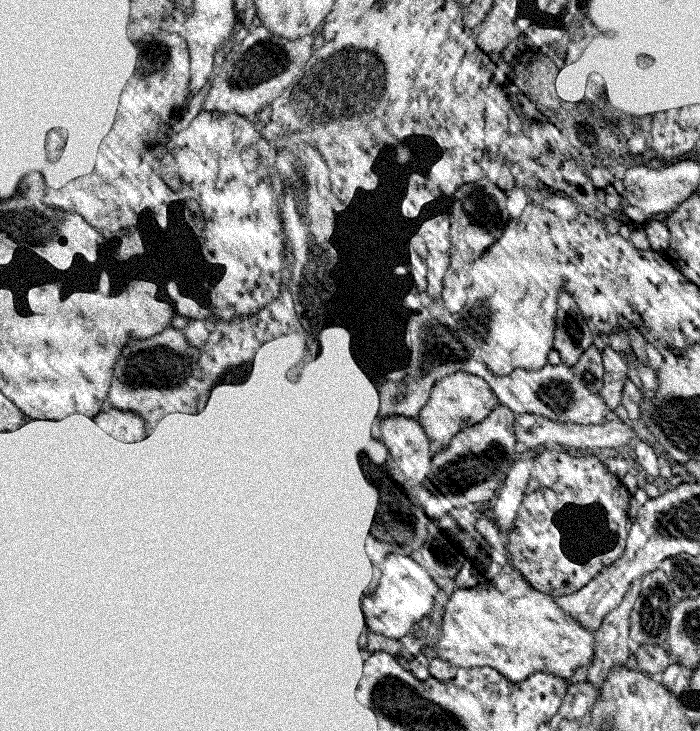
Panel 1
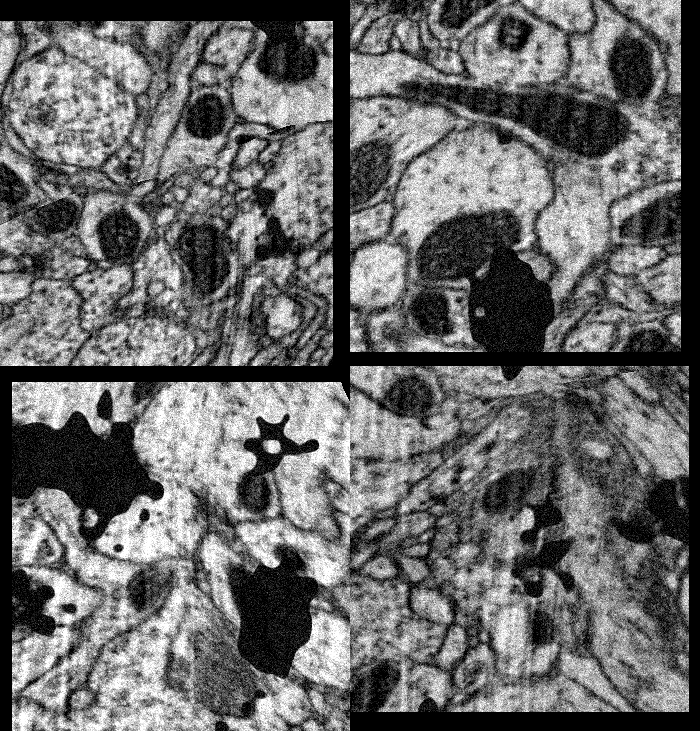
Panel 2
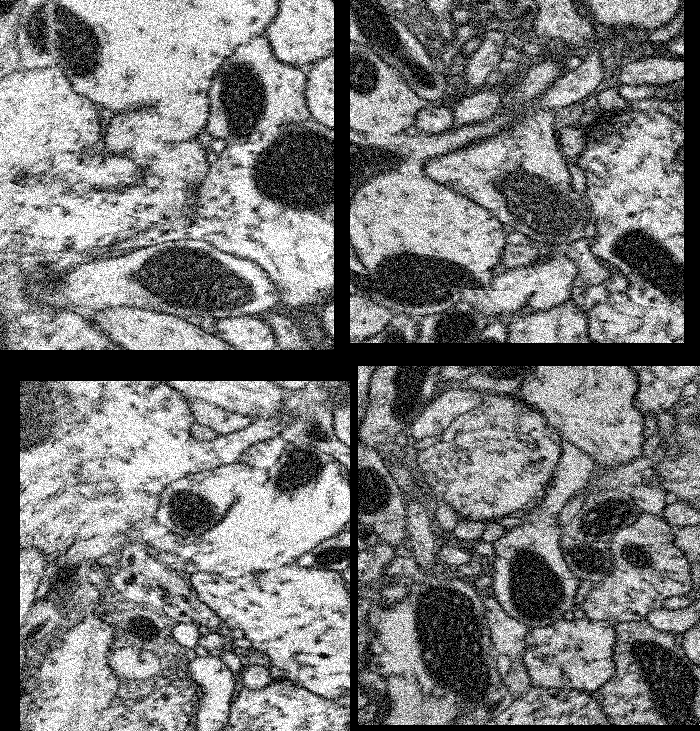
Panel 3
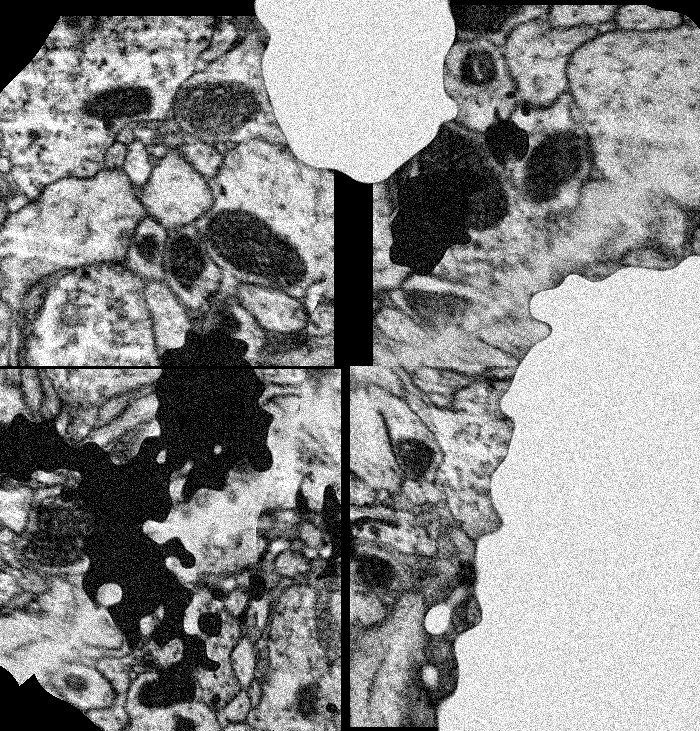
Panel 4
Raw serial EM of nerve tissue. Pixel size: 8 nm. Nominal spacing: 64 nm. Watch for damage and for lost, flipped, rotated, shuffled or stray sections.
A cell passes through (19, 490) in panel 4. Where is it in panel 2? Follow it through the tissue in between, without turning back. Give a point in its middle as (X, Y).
(155, 264)

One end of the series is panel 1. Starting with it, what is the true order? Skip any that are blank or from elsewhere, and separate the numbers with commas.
1, 3, 4, 2

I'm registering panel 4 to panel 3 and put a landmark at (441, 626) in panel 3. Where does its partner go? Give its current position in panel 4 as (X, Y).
(75, 523)

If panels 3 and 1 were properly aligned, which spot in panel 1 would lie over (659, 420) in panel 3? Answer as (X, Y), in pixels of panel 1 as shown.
(566, 695)

